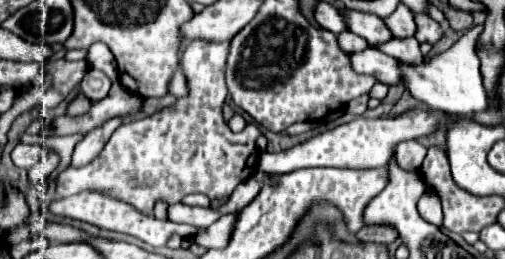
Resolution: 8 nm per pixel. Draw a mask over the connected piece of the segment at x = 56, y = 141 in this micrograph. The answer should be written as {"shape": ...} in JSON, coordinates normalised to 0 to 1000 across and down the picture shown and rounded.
{"shape":[[[143,517],[143,525],[99,525],[99,533],[75,533],[75,525],[71,525],[71,533],[55,533],[55,548],[79,548],[79,556],[95,564],[95,571],[111,579],[115,602],[119,602],[119,625],[115,625],[111,656],[123,664],[123,656],[131,656],[131,649],[139,641],[143,579],[147,579],[147,564],[154,556],[158,533],[162,533],[162,517]]]}

